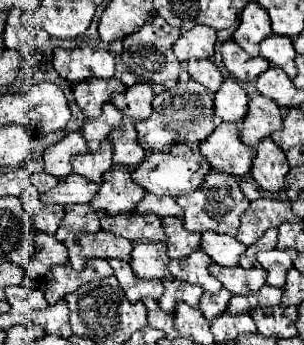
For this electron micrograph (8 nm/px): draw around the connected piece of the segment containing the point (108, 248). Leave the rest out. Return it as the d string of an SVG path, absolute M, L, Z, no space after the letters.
M99 230L97 234L87 232L83 236L65 240L65 244L69 250L69 262L75 270L83 270L85 260L89 260L91 256L129 260L131 248L133 248L133 244L127 238L121 238L103 230Z

